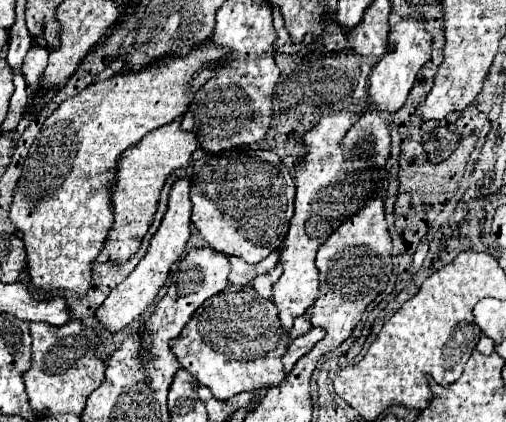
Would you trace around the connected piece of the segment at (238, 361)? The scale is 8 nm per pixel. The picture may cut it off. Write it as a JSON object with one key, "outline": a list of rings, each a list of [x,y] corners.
{"outline":[[[229,284],[197,310],[179,338],[169,342],[185,370],[195,374],[217,400],[229,400],[239,392],[255,392],[285,382],[283,354],[293,338],[283,330],[277,308],[251,286]]]}

